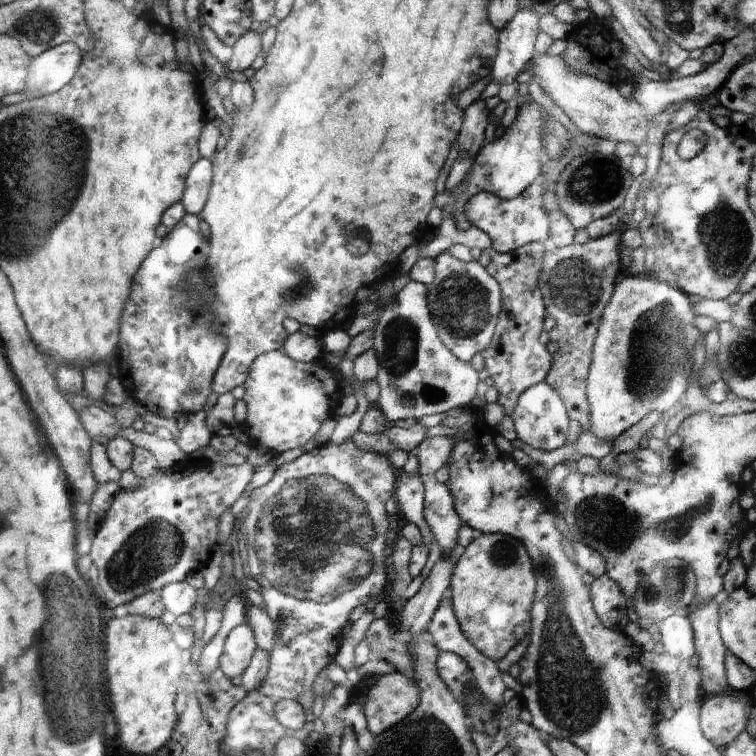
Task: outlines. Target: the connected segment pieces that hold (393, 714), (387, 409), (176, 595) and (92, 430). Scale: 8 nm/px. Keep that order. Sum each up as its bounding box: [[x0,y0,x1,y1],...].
[[363,672,422,736],[373,281,480,424],[160,581,198,616],[76,403,121,442]]

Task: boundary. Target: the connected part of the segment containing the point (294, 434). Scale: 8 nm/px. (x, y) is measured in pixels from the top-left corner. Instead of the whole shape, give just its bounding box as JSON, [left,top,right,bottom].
[243,350,332,454]

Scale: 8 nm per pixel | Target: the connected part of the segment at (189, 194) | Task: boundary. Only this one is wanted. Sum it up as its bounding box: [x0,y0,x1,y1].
[183,158,213,214]

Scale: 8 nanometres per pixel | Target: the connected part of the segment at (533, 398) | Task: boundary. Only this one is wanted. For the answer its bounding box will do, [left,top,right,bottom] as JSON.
[511,381,572,451]

